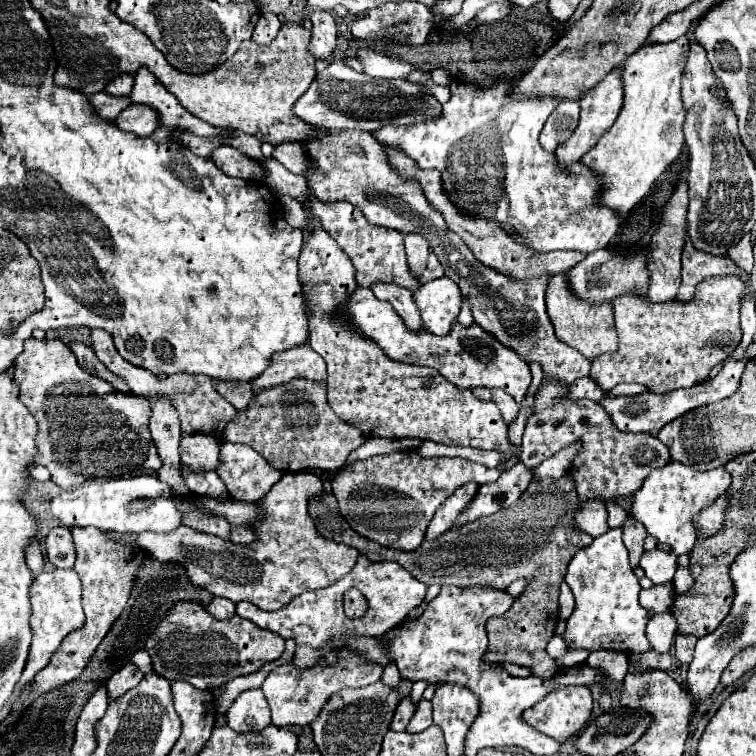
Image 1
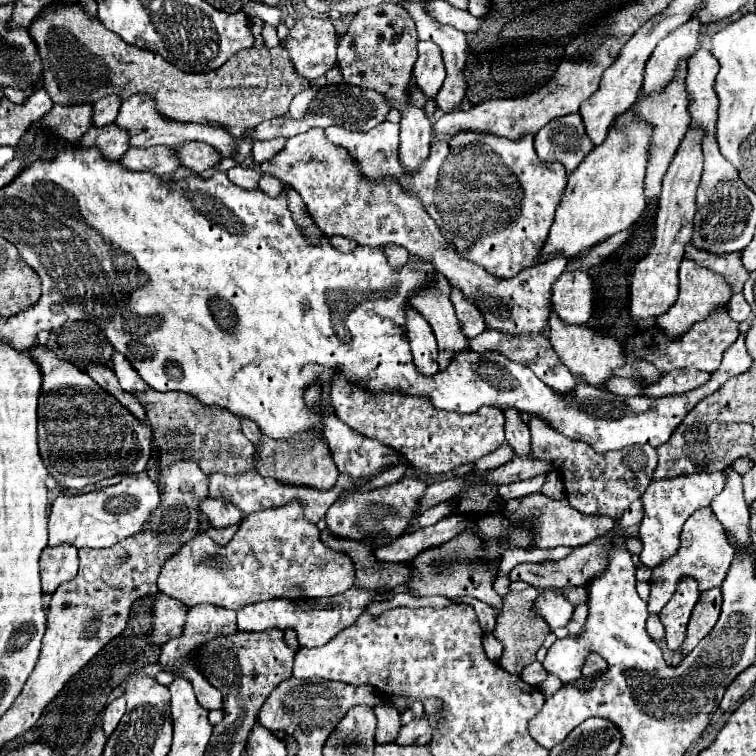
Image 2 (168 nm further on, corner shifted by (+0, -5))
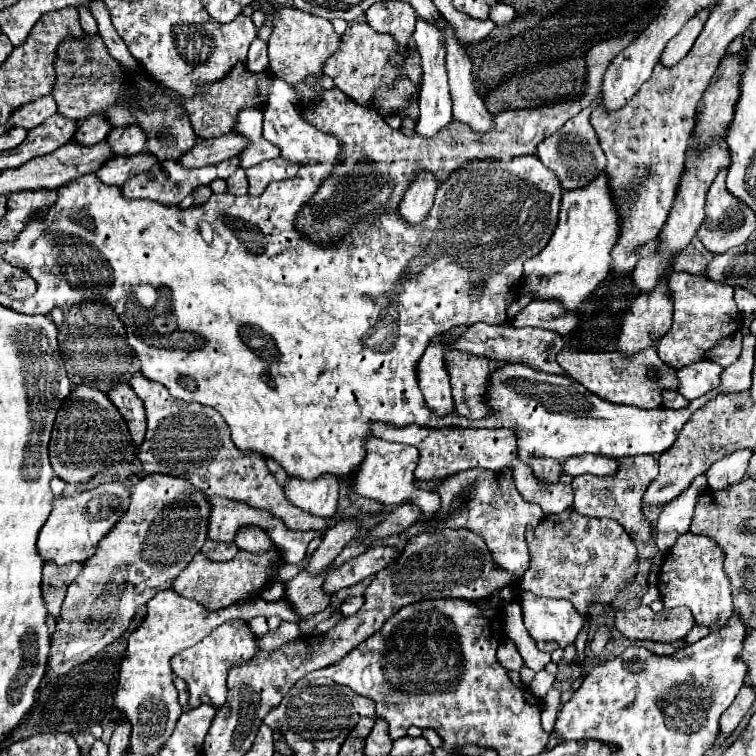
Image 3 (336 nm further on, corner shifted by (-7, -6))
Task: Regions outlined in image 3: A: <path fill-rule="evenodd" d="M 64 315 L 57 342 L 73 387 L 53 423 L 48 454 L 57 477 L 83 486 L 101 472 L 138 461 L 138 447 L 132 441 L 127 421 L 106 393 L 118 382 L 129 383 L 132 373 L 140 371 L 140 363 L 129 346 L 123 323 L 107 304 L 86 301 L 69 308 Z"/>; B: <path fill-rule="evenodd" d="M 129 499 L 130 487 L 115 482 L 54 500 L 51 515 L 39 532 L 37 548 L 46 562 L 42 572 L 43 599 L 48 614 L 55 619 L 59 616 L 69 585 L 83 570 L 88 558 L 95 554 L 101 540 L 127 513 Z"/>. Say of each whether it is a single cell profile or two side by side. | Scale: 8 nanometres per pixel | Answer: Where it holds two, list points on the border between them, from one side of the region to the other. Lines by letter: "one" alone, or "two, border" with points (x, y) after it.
A: two, border (73, 386), (78, 383), (89, 383), (105, 393)
B: two, border (46, 562), (52, 561), (55, 564), (63, 564), (70, 561), (80, 561), (83, 563)

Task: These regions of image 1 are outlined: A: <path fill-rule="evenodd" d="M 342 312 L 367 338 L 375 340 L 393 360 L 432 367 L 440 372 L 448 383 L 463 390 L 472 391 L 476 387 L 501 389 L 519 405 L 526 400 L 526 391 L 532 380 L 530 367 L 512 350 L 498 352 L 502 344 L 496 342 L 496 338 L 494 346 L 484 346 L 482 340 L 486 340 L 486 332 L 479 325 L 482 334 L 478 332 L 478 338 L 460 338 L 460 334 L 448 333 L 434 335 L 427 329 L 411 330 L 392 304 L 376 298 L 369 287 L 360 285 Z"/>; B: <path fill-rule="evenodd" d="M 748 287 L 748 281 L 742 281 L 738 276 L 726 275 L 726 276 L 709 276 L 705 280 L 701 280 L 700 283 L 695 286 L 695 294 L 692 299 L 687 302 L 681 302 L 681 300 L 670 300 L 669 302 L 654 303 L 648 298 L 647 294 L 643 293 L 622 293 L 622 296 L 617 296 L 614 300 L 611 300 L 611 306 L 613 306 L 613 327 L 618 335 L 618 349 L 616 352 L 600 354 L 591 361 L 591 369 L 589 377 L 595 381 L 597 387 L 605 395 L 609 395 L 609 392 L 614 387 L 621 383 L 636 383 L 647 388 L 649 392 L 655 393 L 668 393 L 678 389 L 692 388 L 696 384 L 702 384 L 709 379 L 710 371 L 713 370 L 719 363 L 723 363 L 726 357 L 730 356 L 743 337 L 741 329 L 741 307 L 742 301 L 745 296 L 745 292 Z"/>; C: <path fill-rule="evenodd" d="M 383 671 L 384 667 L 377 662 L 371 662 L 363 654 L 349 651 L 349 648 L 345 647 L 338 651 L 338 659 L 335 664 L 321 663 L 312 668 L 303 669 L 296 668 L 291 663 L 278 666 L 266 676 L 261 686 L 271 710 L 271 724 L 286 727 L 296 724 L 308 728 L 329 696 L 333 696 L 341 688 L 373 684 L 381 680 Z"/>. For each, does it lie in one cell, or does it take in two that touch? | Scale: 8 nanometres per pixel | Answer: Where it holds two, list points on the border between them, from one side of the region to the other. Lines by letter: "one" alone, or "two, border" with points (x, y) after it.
A: one
B: one
C: one

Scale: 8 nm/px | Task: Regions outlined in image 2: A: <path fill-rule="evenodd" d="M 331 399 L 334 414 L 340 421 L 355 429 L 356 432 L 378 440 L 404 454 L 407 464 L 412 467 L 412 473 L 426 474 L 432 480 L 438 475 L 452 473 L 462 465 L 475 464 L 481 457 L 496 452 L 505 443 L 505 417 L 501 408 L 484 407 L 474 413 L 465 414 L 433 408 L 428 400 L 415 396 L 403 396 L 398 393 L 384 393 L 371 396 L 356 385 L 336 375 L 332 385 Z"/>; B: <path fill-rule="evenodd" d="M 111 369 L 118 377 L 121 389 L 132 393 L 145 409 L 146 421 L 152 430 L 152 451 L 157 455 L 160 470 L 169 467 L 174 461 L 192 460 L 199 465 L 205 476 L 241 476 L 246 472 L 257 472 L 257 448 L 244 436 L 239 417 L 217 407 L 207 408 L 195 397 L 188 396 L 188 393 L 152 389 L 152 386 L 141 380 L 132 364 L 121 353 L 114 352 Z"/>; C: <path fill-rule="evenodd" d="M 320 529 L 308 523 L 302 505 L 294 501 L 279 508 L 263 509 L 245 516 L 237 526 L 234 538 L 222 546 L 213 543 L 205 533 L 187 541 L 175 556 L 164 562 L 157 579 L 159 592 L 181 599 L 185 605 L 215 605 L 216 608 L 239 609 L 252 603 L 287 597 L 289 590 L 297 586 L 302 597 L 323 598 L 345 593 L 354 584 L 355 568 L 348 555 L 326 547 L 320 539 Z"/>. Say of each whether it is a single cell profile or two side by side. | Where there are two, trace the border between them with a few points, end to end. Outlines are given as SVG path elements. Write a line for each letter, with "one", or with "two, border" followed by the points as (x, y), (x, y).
A: one
B: one
C: one

